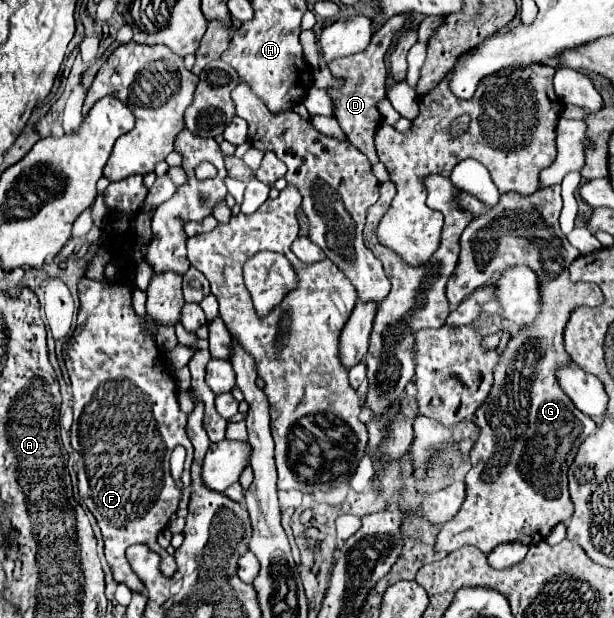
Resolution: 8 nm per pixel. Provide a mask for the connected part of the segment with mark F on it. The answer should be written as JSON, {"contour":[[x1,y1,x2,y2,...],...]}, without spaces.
{"contour":[[83,278,79,282,79,300,81,310,77,314,77,326,69,336,67,344,63,346,63,358,71,378,73,390,73,414,75,422,71,428,71,446,81,452,77,462,79,472,79,496,97,518,97,524,103,534,105,542,105,558,113,570,113,578,133,592,145,592,143,582,131,570,125,550,131,544,147,544,153,552,161,554,160,570,165,576,172,576,177,570,177,564,165,548,157,544,157,534,167,526,171,514,177,510,181,500,181,488,173,484,169,474,169,458,175,446,183,446,187,450,183,484,189,486,189,466,193,462,193,446,185,434,187,414,179,410,177,394,175,394,175,376,169,364,161,358,161,352,151,336,143,336,143,326,147,326,153,334,157,332,155,324,149,320,139,318,131,308,131,290,129,284,103,284,97,280]]}

